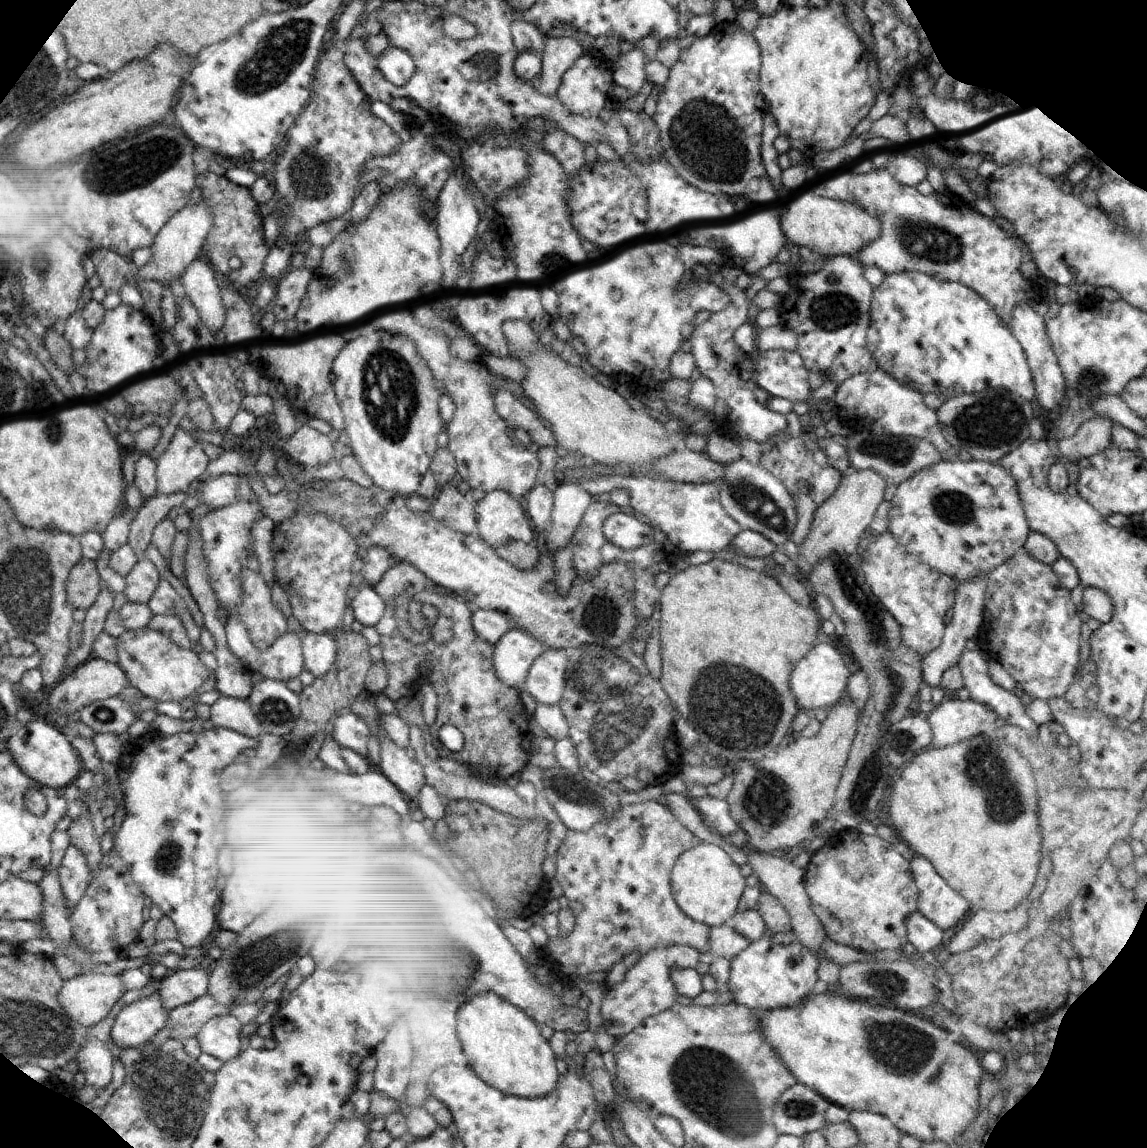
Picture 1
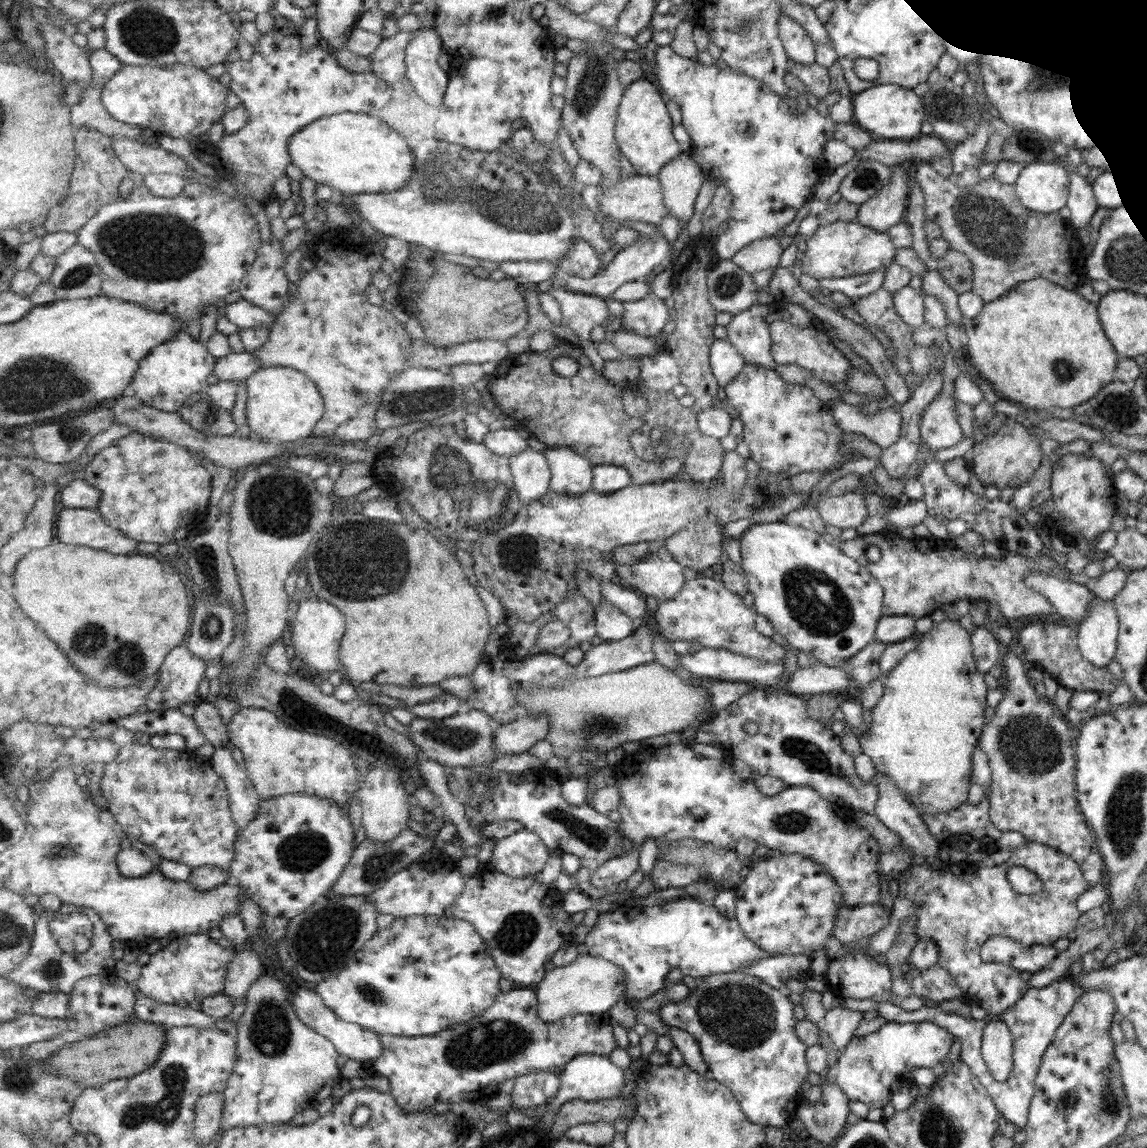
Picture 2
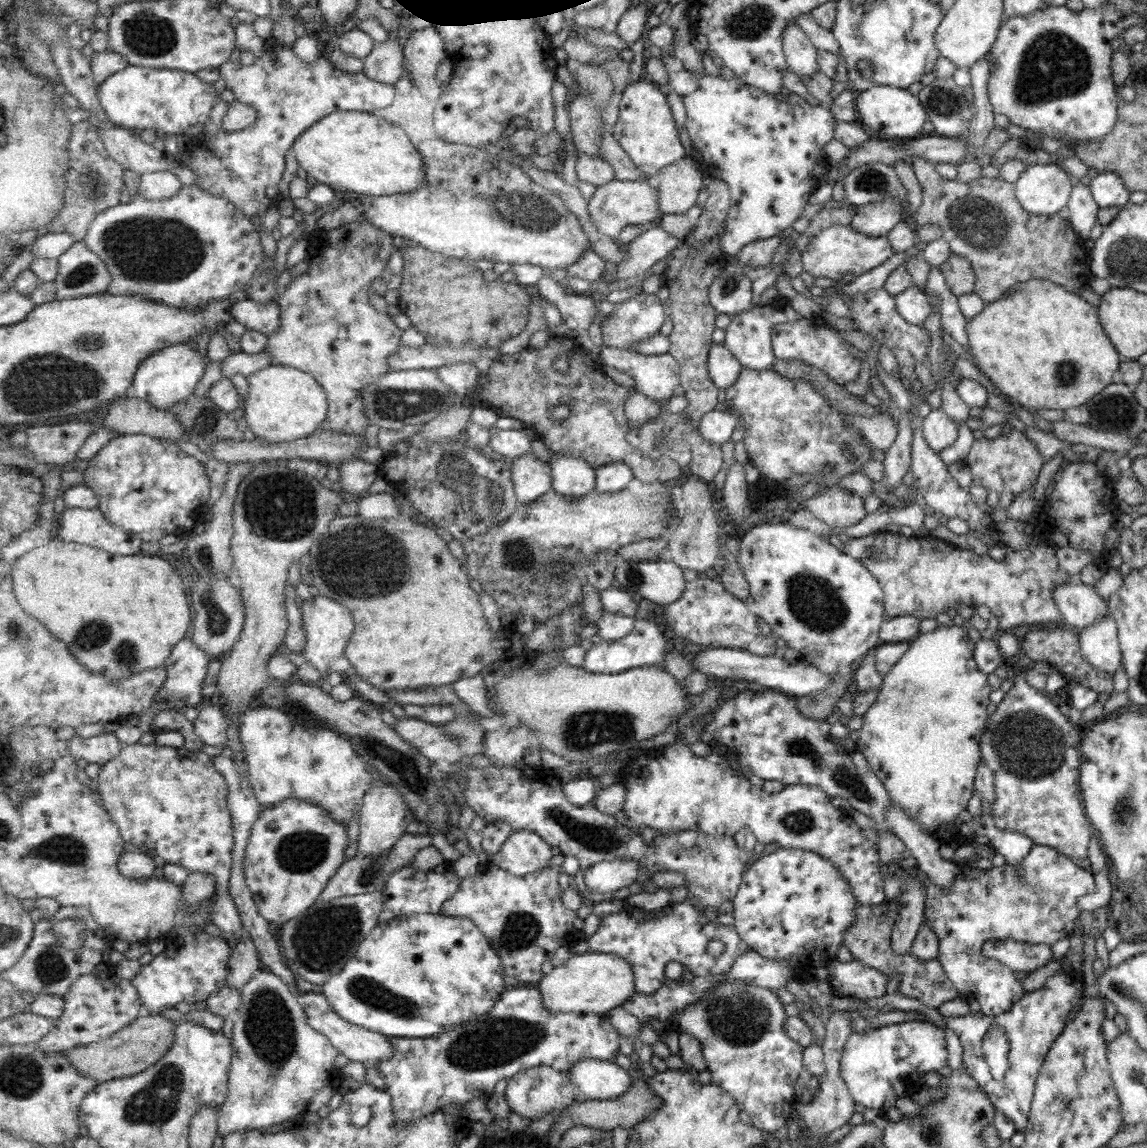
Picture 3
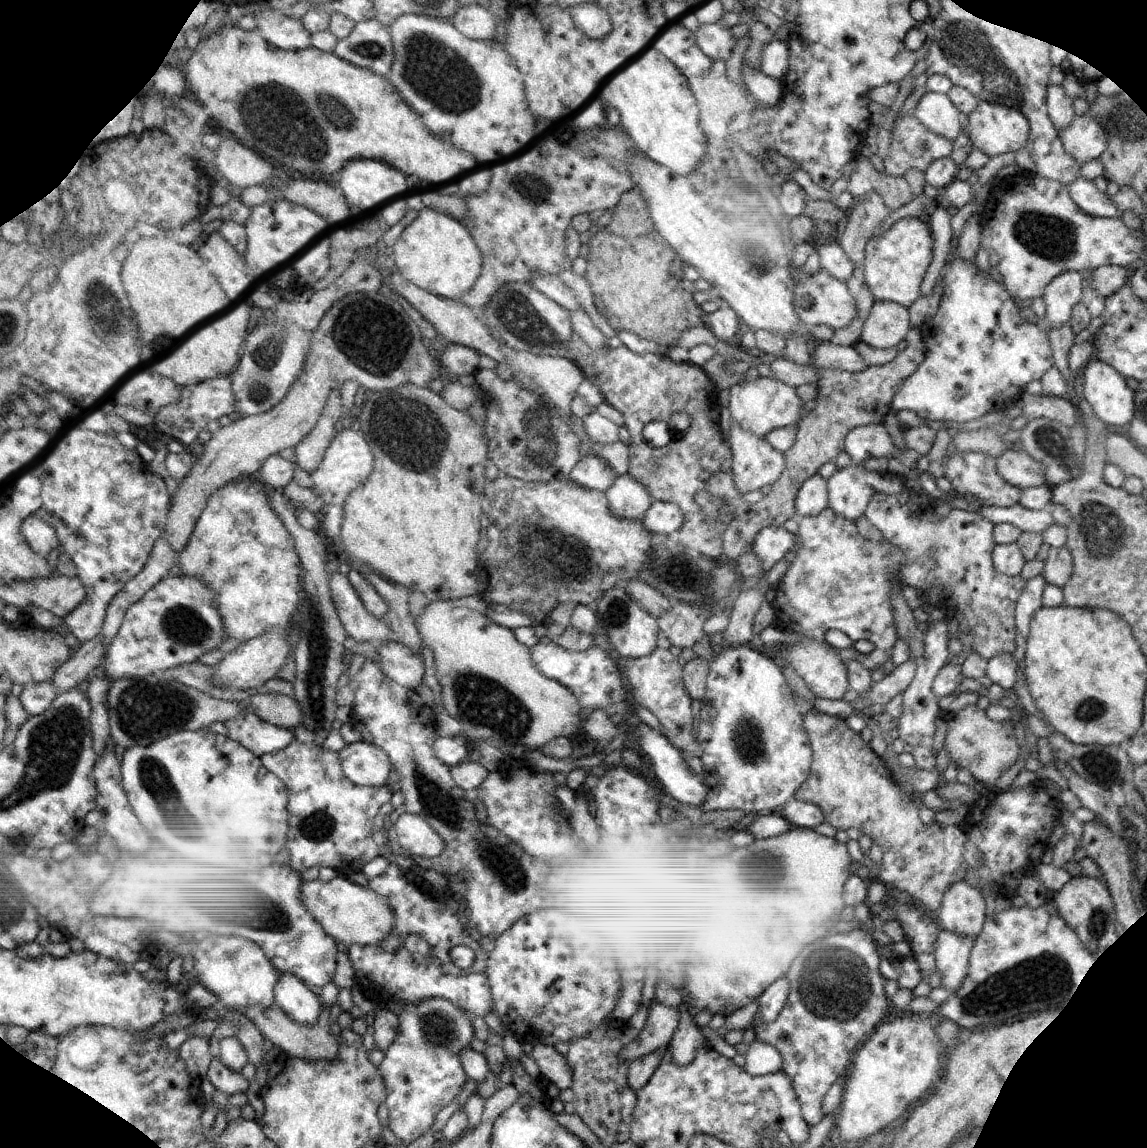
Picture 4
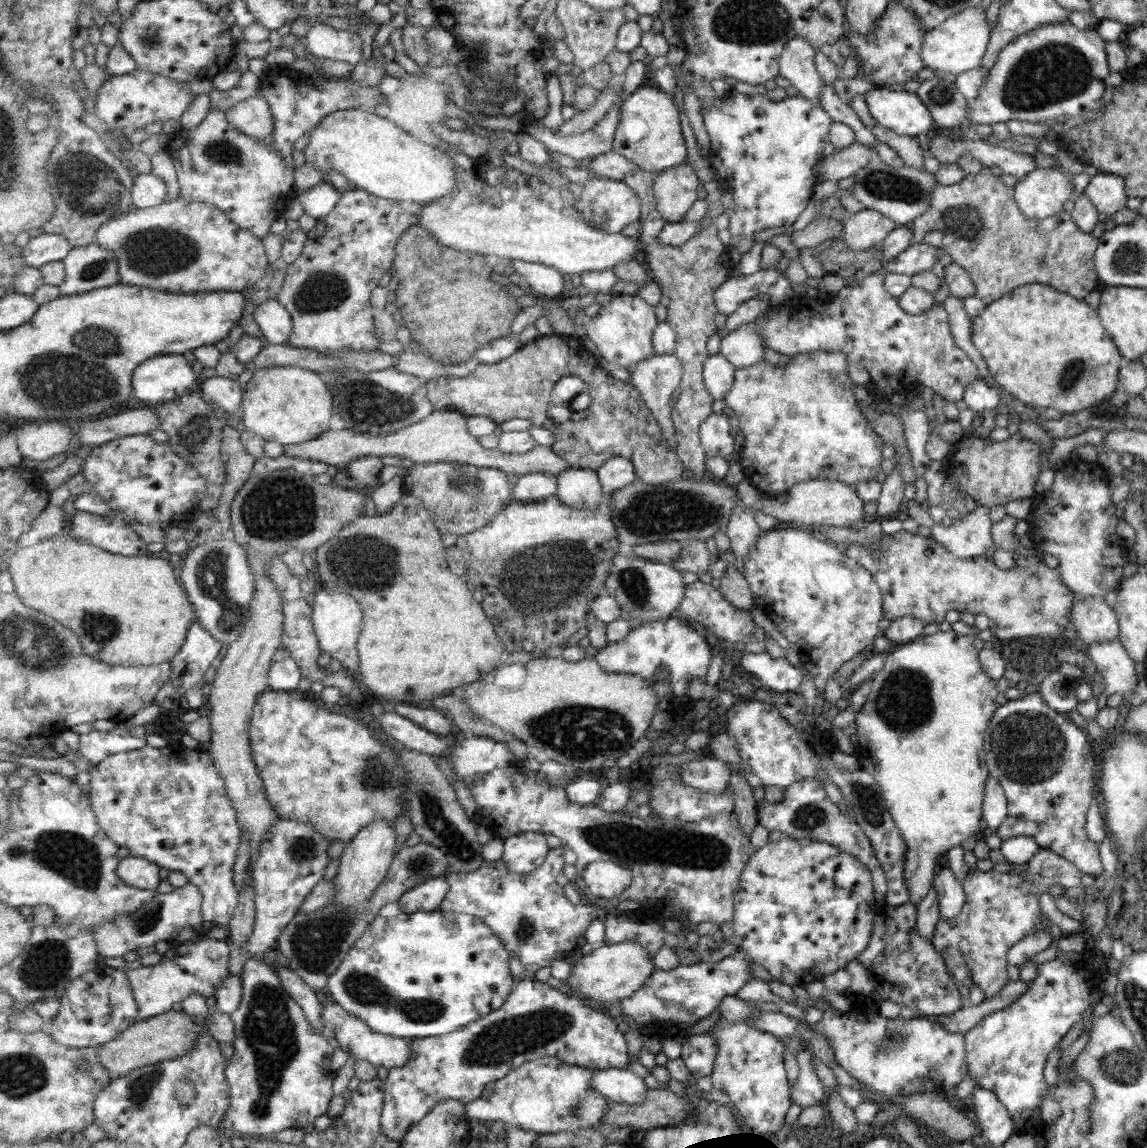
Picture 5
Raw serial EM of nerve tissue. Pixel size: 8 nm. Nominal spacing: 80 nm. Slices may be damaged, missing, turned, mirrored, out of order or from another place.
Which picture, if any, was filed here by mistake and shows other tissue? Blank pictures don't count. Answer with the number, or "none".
none

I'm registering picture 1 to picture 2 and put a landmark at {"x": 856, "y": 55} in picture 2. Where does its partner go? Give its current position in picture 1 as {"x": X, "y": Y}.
{"x": 36, "y": 818}

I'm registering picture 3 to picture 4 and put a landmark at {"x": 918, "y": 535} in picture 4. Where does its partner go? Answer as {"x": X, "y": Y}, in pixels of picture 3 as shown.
{"x": 828, "y": 337}

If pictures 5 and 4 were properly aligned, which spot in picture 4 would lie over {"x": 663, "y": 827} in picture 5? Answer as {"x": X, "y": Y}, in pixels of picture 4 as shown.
{"x": 492, "y": 828}

